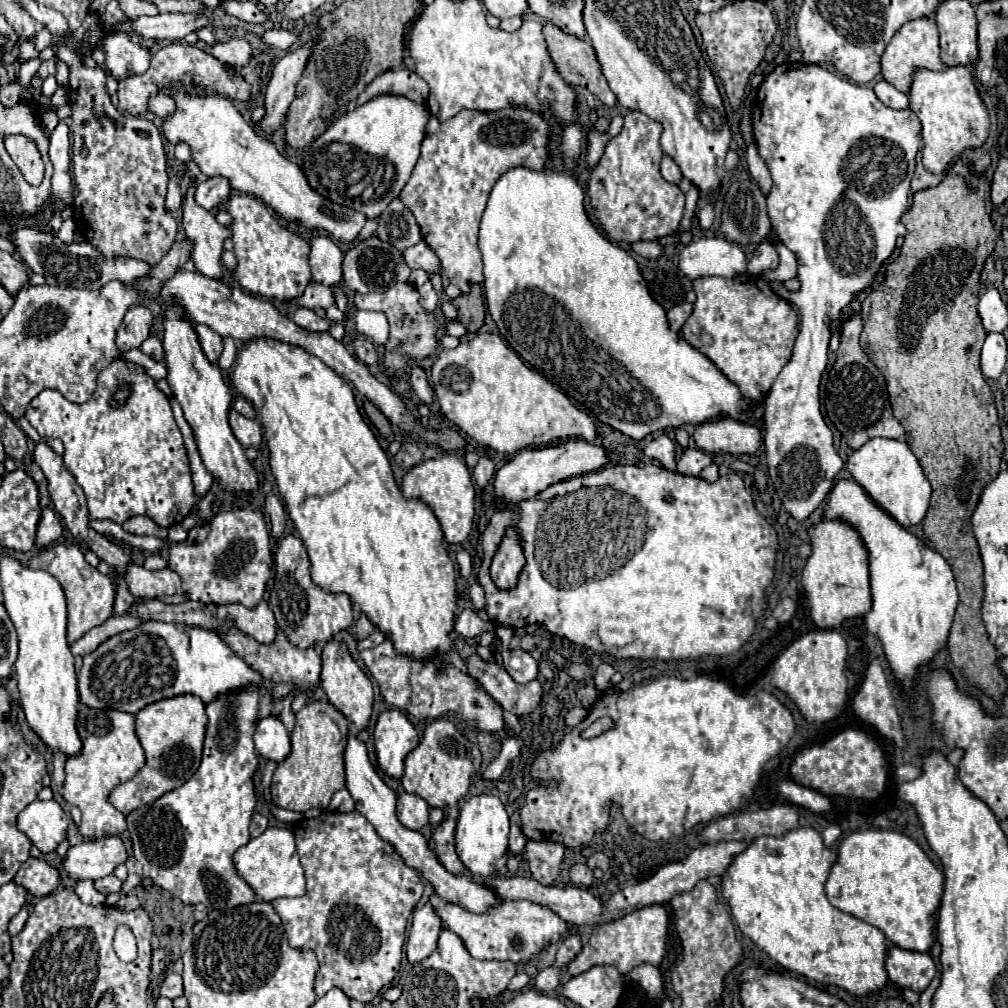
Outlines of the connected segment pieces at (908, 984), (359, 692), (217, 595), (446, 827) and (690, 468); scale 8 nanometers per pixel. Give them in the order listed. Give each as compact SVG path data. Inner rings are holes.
M892 946L888 950L886 970L888 978L898 986L922 992L932 982L936 974L936 964L928 952L910 952Z
M330 640L324 648L322 648L322 674L320 674L320 684L328 696L328 702L342 712L348 722L352 724L352 728L356 732L362 732L368 728L370 722L370 714L372 714L372 682L368 680L368 676L360 670L360 666L352 660L352 656L348 654L346 644Z
M238 508L220 512L210 522L210 534L202 544L178 542L170 546L170 568L182 578L182 588L190 600L204 604L244 604L256 608L264 596L272 568L268 528L262 512Z
M448 818L442 820L442 824L432 834L432 842L434 842L434 852L440 864L444 864L448 872L460 874L464 870L464 864L460 862L454 850L454 828L456 828L454 820L448 820Z
M688 448L682 458L678 460L678 468L676 472L680 474L688 474L688 476L698 476L702 468L706 468L710 464L710 456L698 448Z

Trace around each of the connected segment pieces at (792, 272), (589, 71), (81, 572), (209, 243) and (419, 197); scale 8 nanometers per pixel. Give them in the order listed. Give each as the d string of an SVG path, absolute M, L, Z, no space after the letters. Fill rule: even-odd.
M774 242L778 254L780 254L780 264L774 270L762 272L760 276L766 282L788 282L792 278L796 278L796 256L782 244L782 242Z
M546 22L544 24L544 36L546 36L546 42L548 42L548 52L558 68L558 72L564 76L566 82L574 84L574 86L582 86L582 88L588 88L592 94L596 94L606 106L614 106L616 104L616 96L614 92L610 90L602 70L600 70L600 64L594 56L594 50L590 46L588 40L584 38L578 38L578 36L572 36L572 34L566 34L564 30L560 30L558 26L554 26L552 22Z
M56 544L52 548L46 548L44 554L32 558L28 562L34 568L42 568L48 574L52 574L64 594L66 594L66 604L68 604L68 644L74 644L78 638L82 638L88 630L94 626L104 624L112 616L114 608L114 584L108 576L100 574L96 568L92 568L86 560L84 554L80 552L78 546L74 544ZM44 562L44 564L38 564Z
M194 188L188 190L188 194L184 196L184 232L186 232L186 240L192 242L192 262L196 266L196 270L202 276L208 276L212 280L222 280L222 242L224 238L230 236L230 230L220 226L216 222L216 218L206 212L204 208L196 206L194 202Z
M506 108L498 112L462 110L446 124L442 124L436 134L426 136L422 140L422 154L412 170L408 184L400 192L400 200L414 214L422 230L424 242L436 252L446 276L450 278L452 284L456 284L462 290L462 294L466 294L472 284L482 284L484 280L482 258L476 240L478 240L478 224L494 182L514 166L526 166L534 170L546 168L548 160L546 140L548 140L546 118L526 108Z

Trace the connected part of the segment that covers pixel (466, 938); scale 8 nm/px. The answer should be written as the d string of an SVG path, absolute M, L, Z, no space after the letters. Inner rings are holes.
M526 900L498 902L484 914L474 914L458 904L448 902L442 908L436 908L436 912L442 918L442 926L460 936L470 956L480 960L510 960L514 964L528 964L532 956L546 948L546 944L556 942L568 932L566 922L560 920L552 910Z

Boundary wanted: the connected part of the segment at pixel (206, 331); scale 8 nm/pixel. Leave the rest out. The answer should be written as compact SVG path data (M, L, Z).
M196 324L194 330L196 330L196 334L198 334L198 342L200 342L200 346L202 346L204 356L206 356L212 364L216 364L216 360L218 360L218 356L220 356L220 352L222 352L222 336L216 334L212 328L202 326L202 324Z

